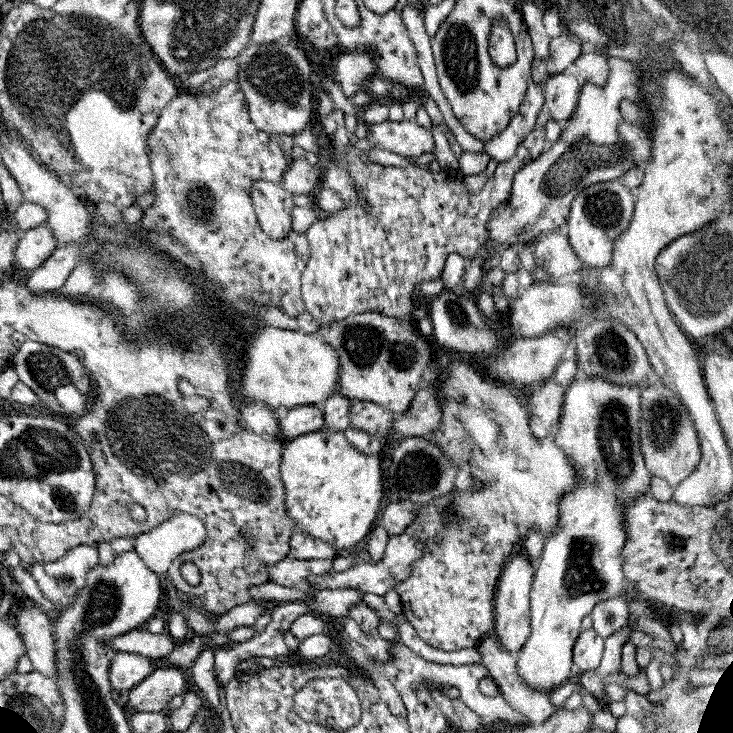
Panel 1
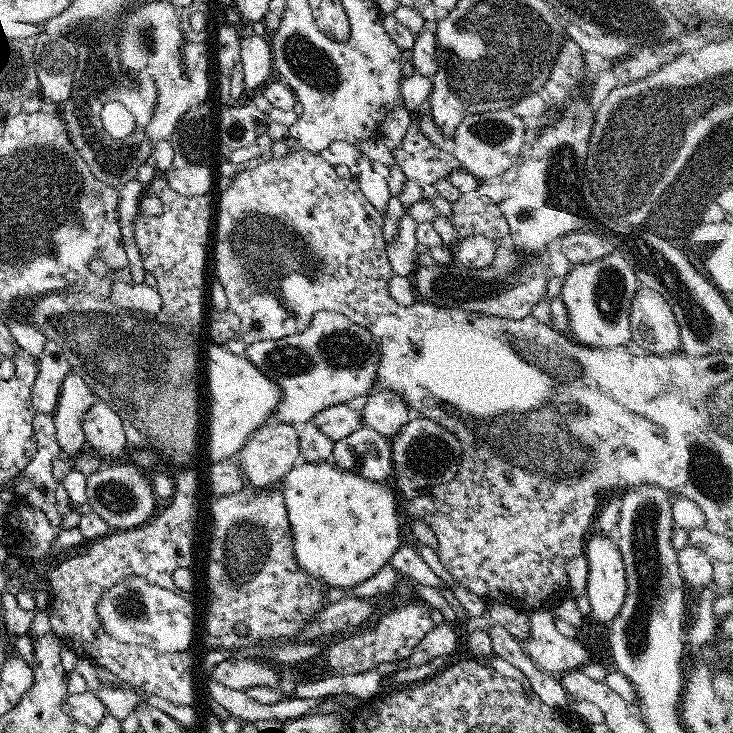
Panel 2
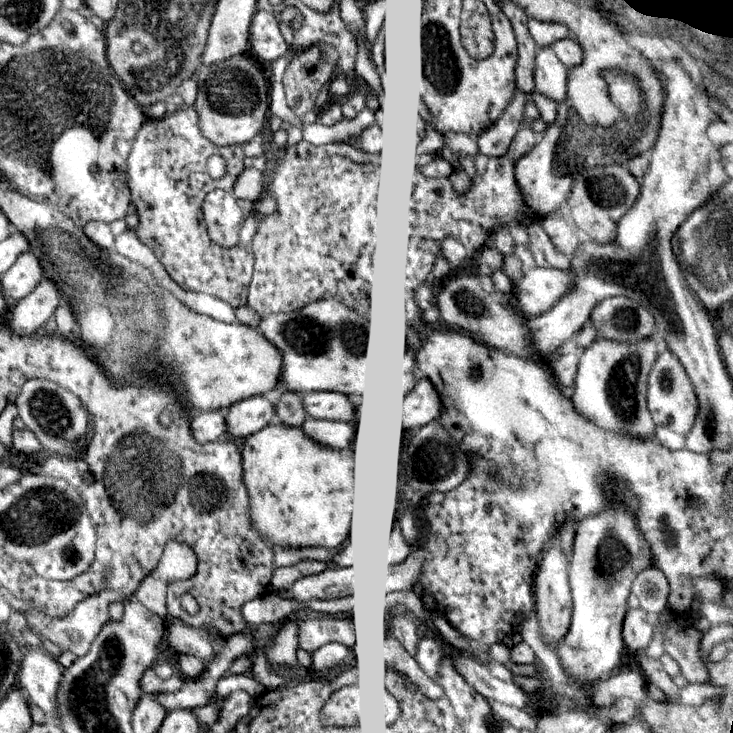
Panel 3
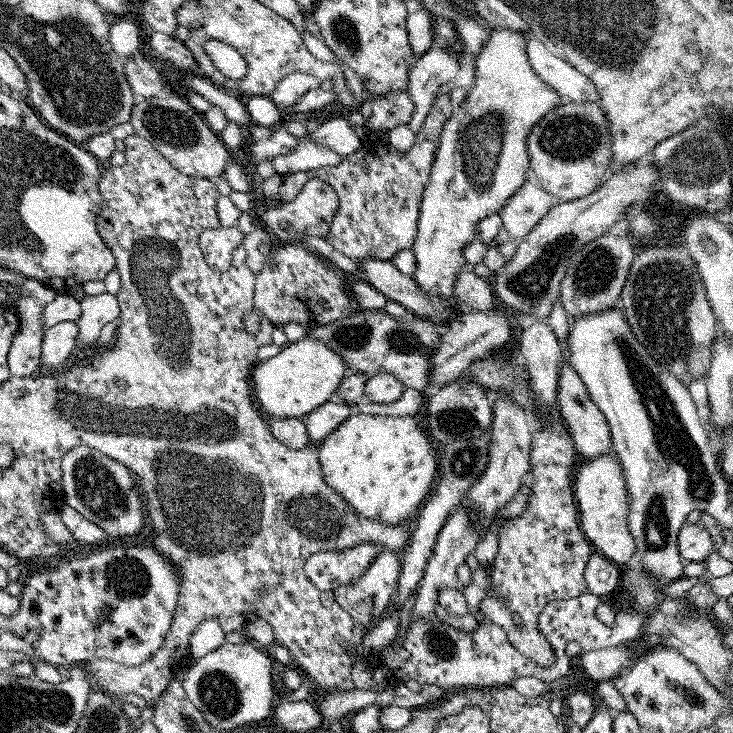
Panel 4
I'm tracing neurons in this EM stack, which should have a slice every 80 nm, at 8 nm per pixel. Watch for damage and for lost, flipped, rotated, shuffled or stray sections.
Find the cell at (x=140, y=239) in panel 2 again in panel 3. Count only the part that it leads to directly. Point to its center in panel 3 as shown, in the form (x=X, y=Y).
(x=165, y=166)

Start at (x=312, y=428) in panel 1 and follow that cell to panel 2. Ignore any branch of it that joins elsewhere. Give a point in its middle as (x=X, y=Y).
(x=273, y=450)

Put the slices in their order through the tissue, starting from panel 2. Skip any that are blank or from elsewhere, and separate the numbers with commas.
2, 3, 1, 4

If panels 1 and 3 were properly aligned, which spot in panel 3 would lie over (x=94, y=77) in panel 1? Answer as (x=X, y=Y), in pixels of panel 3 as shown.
(x=71, y=108)

